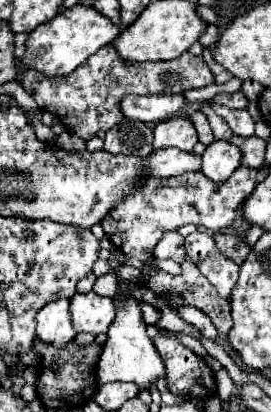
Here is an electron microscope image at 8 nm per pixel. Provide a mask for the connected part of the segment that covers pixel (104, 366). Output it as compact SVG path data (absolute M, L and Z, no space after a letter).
M126 282L126 284L128 284L128 290L126 290L124 298L120 294L120 288L112 296L114 306L116 306L116 318L114 318L112 326L108 328L108 340L104 344L104 352L98 362L98 384L134 382L140 386L140 390L150 390L150 386L154 386L158 378L166 376L166 368L164 368L160 354L154 350L150 336L146 334L146 324L142 320L140 302L132 296L130 282Z

